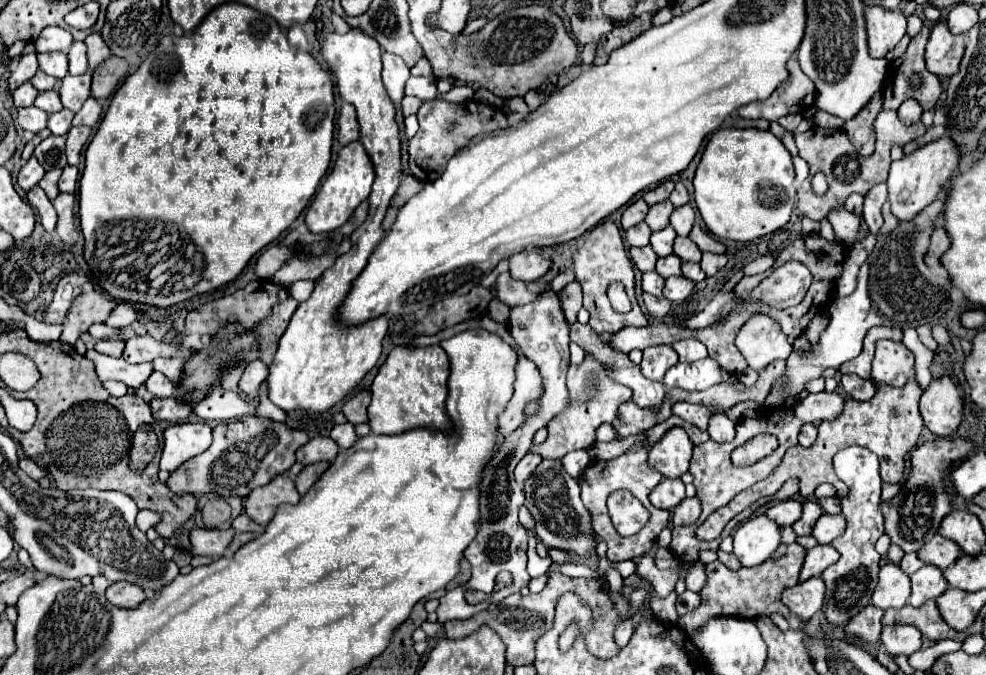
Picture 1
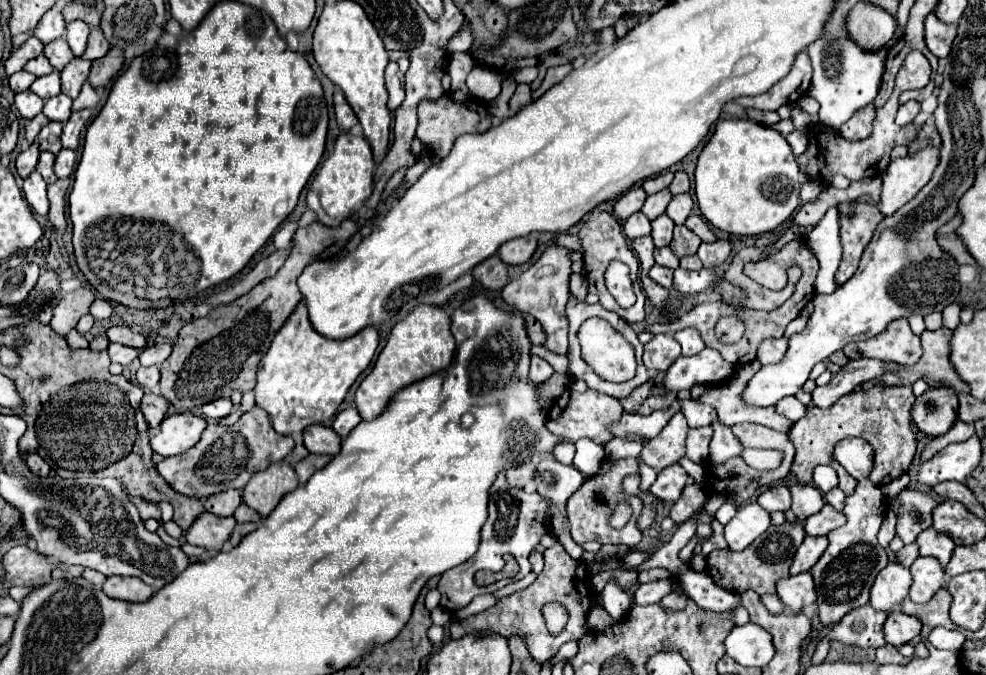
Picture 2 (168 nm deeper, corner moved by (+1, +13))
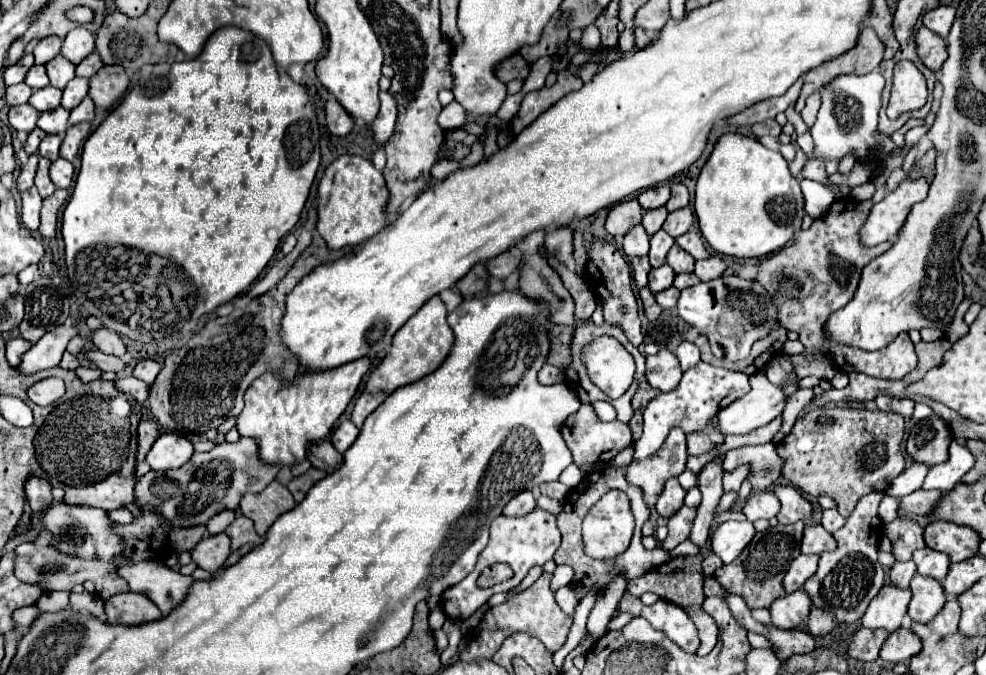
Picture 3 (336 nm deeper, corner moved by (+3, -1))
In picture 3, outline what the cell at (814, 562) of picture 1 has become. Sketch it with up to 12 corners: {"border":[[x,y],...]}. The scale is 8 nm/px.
{"border":[[801,554],[783,578],[787,592],[799,590],[817,572],[819,556]]}

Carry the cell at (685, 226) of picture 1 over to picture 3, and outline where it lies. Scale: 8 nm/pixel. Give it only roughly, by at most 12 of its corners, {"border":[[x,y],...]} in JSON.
{"border":[[691,208],[667,216],[663,230],[669,236],[685,234],[693,224]]}

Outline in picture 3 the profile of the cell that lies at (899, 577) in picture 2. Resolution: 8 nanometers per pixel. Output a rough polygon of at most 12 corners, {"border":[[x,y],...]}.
{"border":[[883,586],[861,624],[895,632],[907,614],[909,588]]}

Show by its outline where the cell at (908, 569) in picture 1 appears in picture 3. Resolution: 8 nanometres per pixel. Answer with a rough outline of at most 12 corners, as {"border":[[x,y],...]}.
{"border":[[895,562],[891,584],[907,588],[915,562]]}

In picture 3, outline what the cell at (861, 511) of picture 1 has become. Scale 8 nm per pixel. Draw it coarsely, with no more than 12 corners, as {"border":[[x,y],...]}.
{"border":[[883,494],[857,502],[805,582],[813,606],[859,622],[885,582]]}

